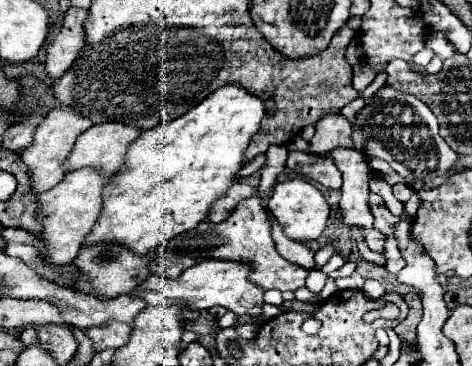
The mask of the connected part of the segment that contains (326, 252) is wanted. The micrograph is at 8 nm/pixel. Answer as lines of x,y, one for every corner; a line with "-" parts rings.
326,244
320,250
316,250
316,254
314,254
314,268
312,270
320,270
334,254
338,254
338,248
334,248
332,244

